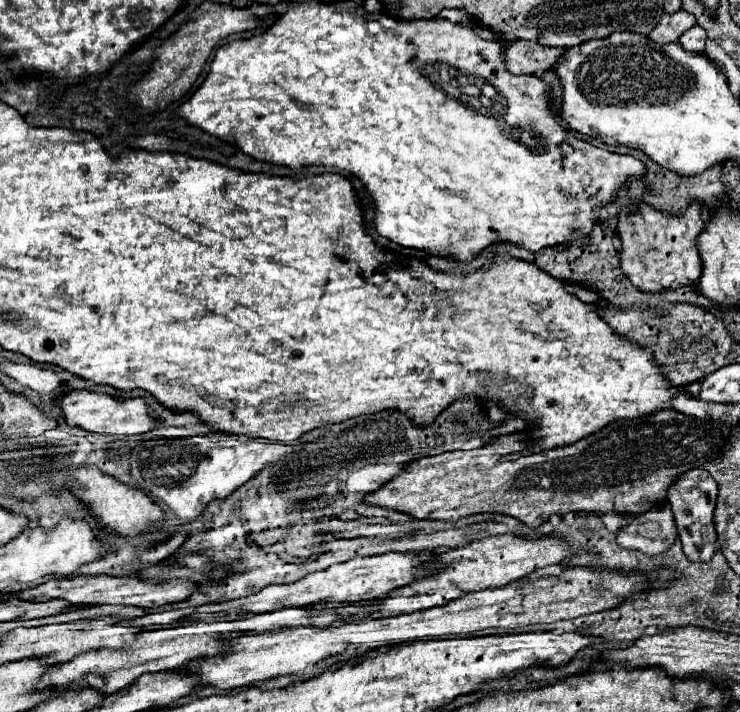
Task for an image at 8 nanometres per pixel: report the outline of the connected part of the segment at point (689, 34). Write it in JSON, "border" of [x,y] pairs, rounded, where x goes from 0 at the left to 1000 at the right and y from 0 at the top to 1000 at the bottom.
{"border":[[[939,34],[939,37],[931,39],[928,45],[923,45],[923,51],[918,53],[918,62],[920,62],[928,73],[942,76],[942,73],[950,73],[950,70],[953,70],[953,56],[955,56],[953,42],[950,42],[945,34]]]}

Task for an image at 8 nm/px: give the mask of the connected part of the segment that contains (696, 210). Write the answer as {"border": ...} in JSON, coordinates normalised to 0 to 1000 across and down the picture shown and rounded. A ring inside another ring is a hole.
{"border":[[[866,287],[861,295],[834,301],[834,334],[839,340],[836,362],[842,385],[872,410],[918,404],[939,399],[947,388],[947,362],[939,346],[942,329],[950,323],[950,303],[945,287],[934,287],[928,298],[907,303],[891,298],[877,287]]]}

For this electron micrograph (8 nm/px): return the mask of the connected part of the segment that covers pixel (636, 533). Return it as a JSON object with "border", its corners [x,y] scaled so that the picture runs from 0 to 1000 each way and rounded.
{"border":[[[901,705],[888,708],[872,722],[864,722],[834,750],[834,761],[842,770],[858,770],[877,781],[901,772],[912,761],[912,756],[915,742]]]}

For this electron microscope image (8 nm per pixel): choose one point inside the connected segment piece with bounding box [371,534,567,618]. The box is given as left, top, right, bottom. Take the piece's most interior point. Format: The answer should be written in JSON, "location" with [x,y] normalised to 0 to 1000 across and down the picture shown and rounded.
{"location":[669,788]}

